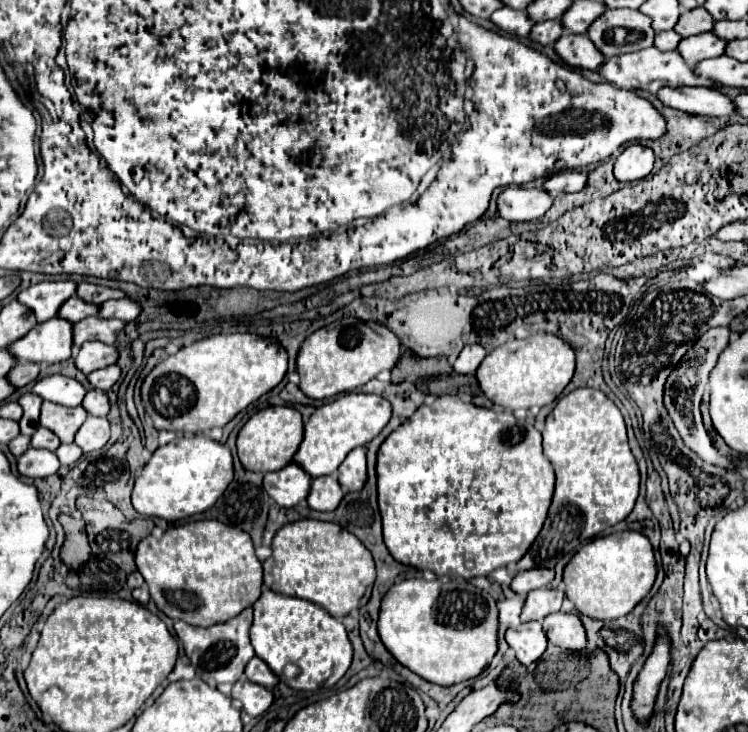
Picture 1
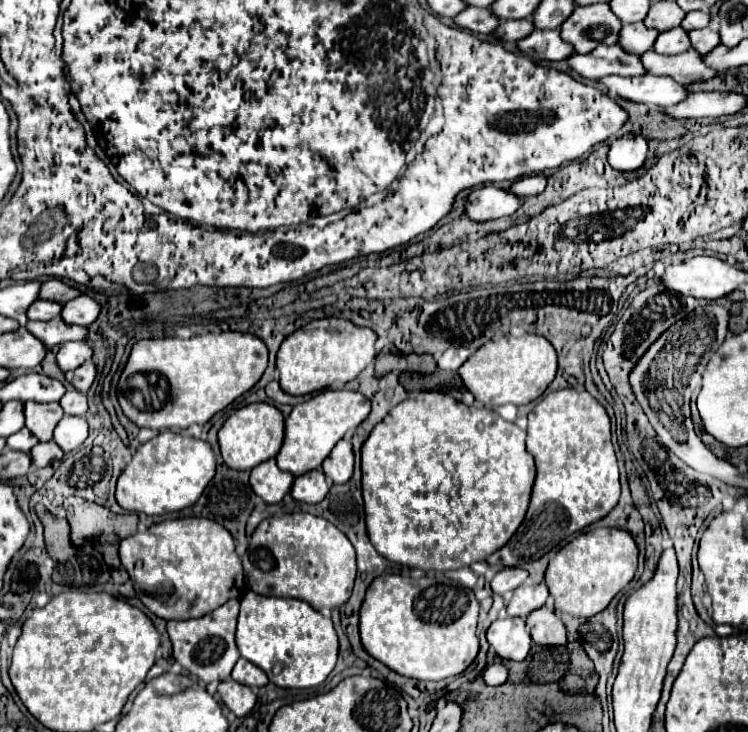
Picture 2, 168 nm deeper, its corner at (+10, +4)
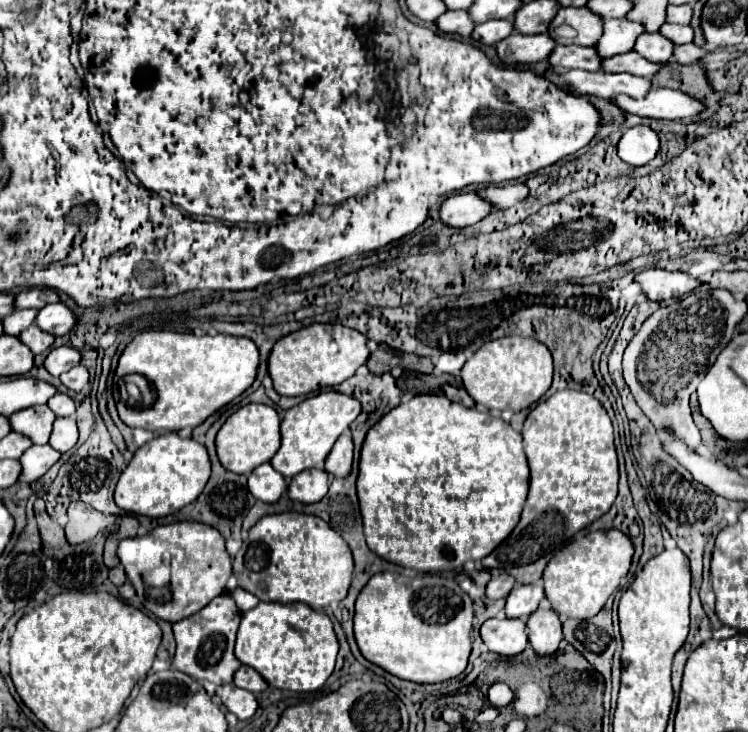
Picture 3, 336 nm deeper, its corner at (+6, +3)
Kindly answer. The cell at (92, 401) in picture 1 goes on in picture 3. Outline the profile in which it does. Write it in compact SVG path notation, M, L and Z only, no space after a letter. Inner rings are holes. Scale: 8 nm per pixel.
M56 394L56 396L52 396L48 400L48 406L50 406L50 410L56 416L72 416L72 414L76 414L76 404L74 404L74 400L68 394Z

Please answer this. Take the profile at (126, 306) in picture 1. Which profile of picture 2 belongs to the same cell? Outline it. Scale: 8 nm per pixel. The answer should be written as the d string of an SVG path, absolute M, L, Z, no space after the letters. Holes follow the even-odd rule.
M80 295L80 297L76 297L76 299L62 305L60 319L66 325L88 327L90 323L96 321L98 313L100 313L100 305L94 299L90 299L88 295Z

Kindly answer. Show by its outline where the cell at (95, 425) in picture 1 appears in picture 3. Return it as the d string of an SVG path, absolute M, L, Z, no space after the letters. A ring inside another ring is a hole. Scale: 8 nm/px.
M76 416L68 418L56 418L54 430L50 436L50 446L58 450L60 454L72 450L78 442L78 426L76 426Z

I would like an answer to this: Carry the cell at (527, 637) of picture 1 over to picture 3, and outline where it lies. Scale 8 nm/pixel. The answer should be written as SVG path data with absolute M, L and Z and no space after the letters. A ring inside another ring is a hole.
M490 618L482 624L480 634L482 634L484 644L500 656L516 656L524 652L524 648L528 646L526 624L520 618L516 620Z

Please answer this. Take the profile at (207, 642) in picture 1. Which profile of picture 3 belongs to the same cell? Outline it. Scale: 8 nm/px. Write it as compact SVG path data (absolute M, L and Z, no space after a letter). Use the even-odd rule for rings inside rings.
M230 594L214 598L204 610L192 614L192 618L176 622L174 624L176 654L172 660L174 666L196 680L208 680L212 684L230 684L234 672L240 668L240 660L234 656L238 624L240 624L240 610Z

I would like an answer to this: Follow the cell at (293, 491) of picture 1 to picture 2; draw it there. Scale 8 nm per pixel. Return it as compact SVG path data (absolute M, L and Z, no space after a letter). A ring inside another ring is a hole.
M268 459L252 469L250 487L266 503L278 503L290 491L292 479L294 477L290 473L284 473L276 467L274 459Z

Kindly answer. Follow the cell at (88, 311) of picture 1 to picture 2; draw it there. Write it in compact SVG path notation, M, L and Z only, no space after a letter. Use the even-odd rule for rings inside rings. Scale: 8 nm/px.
M34 301L28 311L26 311L26 317L30 321L48 321L48 319L54 319L60 315L60 309L62 305L56 303L56 301Z

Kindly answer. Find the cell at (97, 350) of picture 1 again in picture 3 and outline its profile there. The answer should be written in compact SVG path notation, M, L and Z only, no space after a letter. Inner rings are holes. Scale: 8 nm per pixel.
M60 346L60 348L54 348L46 360L44 360L44 366L46 370L52 374L52 376L60 376L68 370L72 370L74 366L80 364L80 352L72 346Z

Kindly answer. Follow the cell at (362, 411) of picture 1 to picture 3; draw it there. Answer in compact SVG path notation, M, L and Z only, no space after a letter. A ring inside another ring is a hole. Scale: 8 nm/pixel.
M326 390L326 392L320 392L312 398L306 398L304 402L300 402L298 406L290 408L284 414L284 420L280 426L282 446L276 452L276 456L270 460L272 466L284 478L292 478L298 472L308 470L308 468L318 468L320 464L324 464L324 460L330 454L338 436L350 428L350 424L358 418L360 412L362 412L360 400L340 394L336 390Z

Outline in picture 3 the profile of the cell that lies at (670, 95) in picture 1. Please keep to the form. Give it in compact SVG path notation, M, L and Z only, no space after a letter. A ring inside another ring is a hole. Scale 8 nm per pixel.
M564 70L562 76L584 96L602 96L602 98L614 98L616 94L626 94L632 98L644 98L652 90L652 80L632 76L632 74L610 74L610 72L586 72L586 70Z

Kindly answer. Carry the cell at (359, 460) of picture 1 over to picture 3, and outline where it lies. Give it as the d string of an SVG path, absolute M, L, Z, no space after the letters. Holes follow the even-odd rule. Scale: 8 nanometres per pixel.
M342 434L340 442L336 442L336 446L332 448L332 454L328 454L328 462L326 462L326 472L330 474L330 478L346 478L352 470L352 436L350 434Z

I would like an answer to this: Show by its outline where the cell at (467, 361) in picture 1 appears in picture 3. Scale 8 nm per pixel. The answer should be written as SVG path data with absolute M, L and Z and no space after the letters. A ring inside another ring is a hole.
M442 354L440 358L438 358L438 362L434 365L433 375L440 374L458 374L460 370L462 370L462 366L464 366L464 362L466 362L466 356L464 354Z

